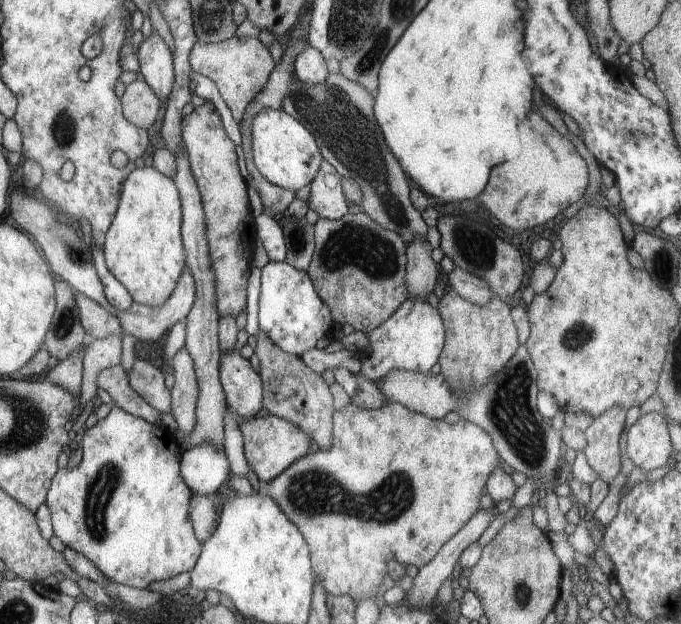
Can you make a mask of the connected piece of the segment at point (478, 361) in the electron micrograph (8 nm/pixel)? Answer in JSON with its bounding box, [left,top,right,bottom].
[436,288,519,395]

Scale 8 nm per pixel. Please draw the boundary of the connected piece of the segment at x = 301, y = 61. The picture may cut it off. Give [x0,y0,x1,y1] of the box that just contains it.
[293,46,329,85]

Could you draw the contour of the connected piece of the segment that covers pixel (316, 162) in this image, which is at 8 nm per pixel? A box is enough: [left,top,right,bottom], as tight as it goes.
[250,109,323,192]

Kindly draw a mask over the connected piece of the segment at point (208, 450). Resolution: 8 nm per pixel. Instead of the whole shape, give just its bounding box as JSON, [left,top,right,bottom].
[178,443,231,497]

